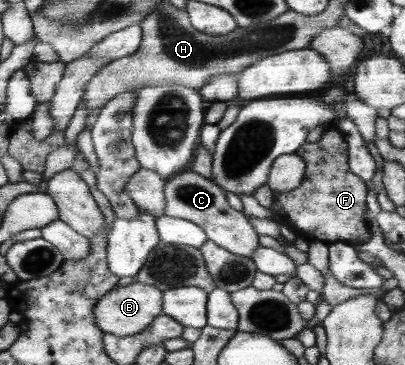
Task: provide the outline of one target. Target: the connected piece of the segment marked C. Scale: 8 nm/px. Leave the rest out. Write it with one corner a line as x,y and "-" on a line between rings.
184,171
167,181
166,215
191,220
203,228
209,240
228,252
251,258
258,248
258,234
244,214
230,207
226,200
226,190
200,173

